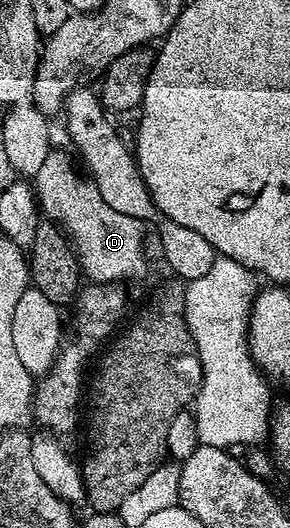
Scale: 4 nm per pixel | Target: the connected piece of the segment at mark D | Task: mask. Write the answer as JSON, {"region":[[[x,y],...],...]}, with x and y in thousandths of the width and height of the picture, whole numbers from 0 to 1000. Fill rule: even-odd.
{"region":[[[179,280],[114,335],[114,360],[138,402],[228,441],[297,530],[397,540],[424,528],[479,523],[500,509],[500,426],[379,394],[334,360],[334,350],[307,335],[283,335],[217,284]]]}

